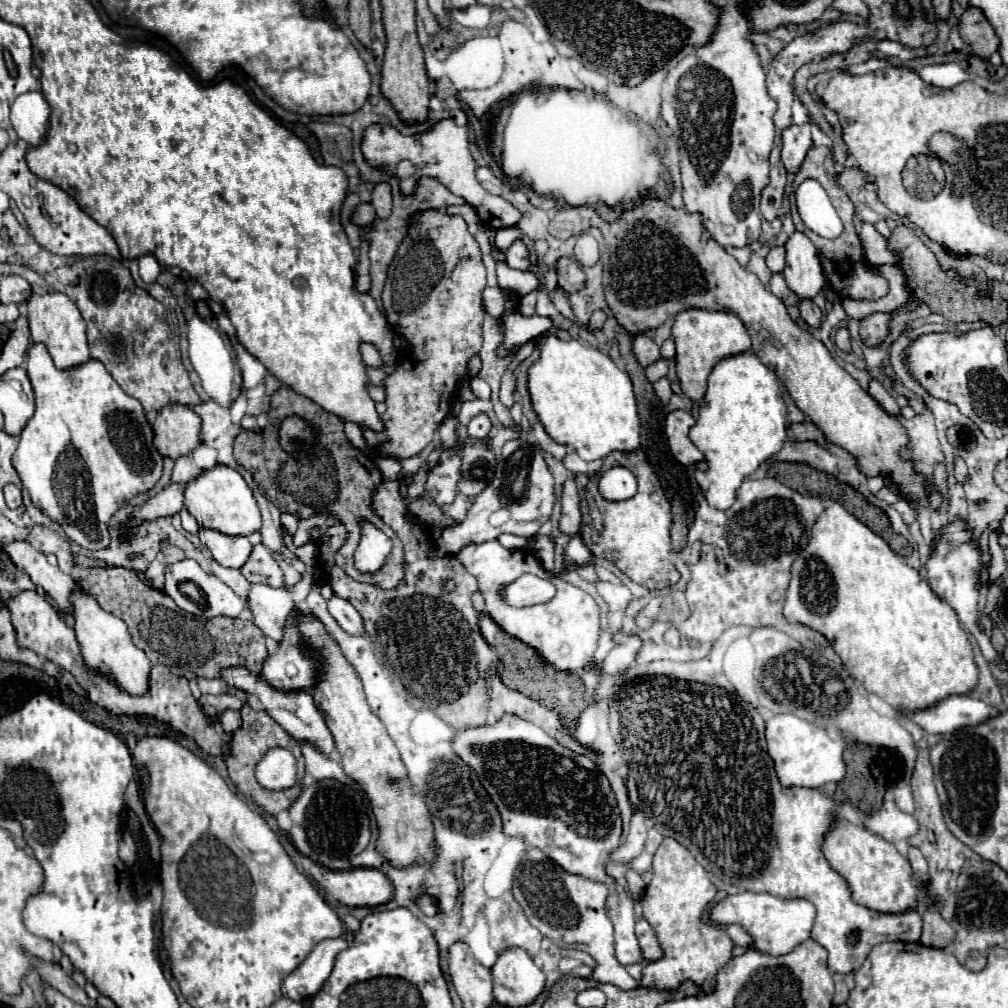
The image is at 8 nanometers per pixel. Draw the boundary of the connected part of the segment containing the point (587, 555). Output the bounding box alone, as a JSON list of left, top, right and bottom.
[563,534,593,570]

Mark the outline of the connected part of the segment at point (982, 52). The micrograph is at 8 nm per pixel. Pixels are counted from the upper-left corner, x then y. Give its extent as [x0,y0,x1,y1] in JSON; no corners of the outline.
[959,8,999,58]

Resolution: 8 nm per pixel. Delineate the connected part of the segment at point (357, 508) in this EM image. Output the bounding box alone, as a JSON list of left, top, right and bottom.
[237,386,405,588]

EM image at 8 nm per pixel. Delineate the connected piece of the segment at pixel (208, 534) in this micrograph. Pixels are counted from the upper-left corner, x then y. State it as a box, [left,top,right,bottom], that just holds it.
[199,528,253,568]

